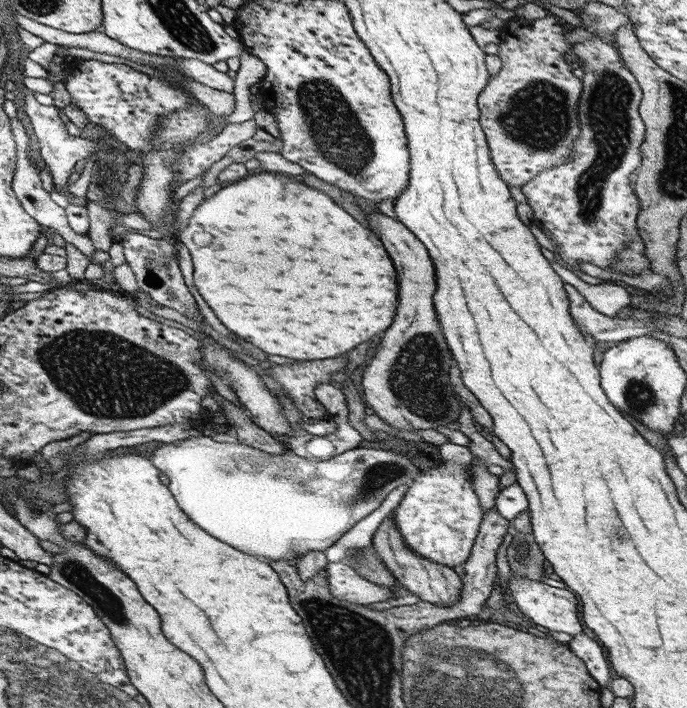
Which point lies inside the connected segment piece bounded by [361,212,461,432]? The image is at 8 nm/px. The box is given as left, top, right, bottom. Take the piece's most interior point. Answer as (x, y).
(406, 382)

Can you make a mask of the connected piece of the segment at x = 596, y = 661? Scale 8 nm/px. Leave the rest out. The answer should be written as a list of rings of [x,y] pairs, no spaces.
[[[583,630],[573,635],[567,644],[569,649],[585,664],[589,675],[602,688],[610,677],[609,666],[607,666],[607,660],[603,658],[604,650],[601,644],[585,635]]]

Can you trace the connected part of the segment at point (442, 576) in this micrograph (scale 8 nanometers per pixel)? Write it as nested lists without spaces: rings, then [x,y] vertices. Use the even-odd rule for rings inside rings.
[[[389,513],[375,530],[371,539],[371,549],[378,556],[379,560],[395,577],[396,582],[409,592],[418,596],[419,600],[437,605],[451,605],[459,599],[461,593],[461,580],[451,567],[429,561],[421,555],[409,549],[395,527],[395,521]]]

